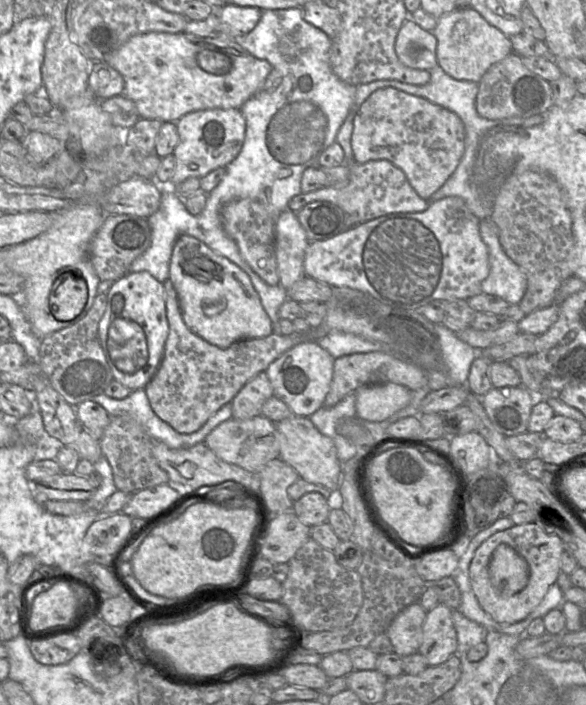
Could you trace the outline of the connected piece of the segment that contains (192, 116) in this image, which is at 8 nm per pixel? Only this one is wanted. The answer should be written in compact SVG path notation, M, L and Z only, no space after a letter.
M207 109L187 113L177 122L179 143L174 149L176 158L171 185L179 185L191 177L201 178L209 172L229 165L239 154L245 139L246 122L240 109Z

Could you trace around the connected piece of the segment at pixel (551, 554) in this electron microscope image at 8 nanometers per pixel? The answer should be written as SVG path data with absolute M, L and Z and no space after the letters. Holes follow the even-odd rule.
M535 521L514 525L496 532L486 539L475 551L469 566L472 589L481 607L497 622L516 623L524 620L543 600L548 589L556 582L561 572L560 559L565 550L563 541L555 534L546 532ZM509 544L528 563L529 581L520 592L511 596L502 596L493 587L489 576L489 563L496 547Z

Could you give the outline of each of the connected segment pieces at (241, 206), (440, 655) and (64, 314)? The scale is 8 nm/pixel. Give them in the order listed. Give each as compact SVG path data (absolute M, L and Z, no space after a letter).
M249 198L232 200L220 210L224 231L235 241L242 258L251 269L270 286L279 285L275 253L276 218L264 204Z
M442 603L427 612L418 652L425 656L429 666L440 665L457 652L457 633L452 613L453 610Z
M64 273L52 285L49 307L53 316L60 321L74 319L81 313L88 299L88 287L83 276Z

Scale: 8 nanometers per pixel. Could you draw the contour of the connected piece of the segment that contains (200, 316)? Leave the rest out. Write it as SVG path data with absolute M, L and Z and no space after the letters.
M181 235L173 247L169 279L179 299L183 320L188 328L219 348L273 333L272 322L265 312L249 276L226 257L190 235Z

